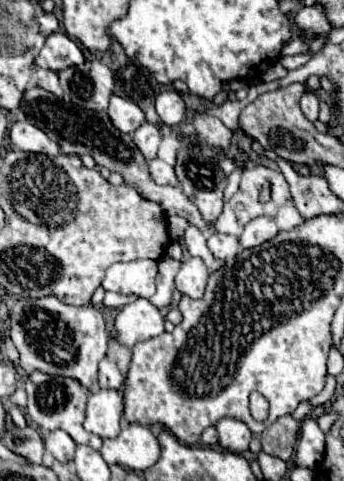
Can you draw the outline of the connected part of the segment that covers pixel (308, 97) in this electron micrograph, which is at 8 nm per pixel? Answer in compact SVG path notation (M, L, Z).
M304 92L302 98L300 98L300 108L304 112L304 116L310 120L310 122L316 122L318 120L318 110L320 110L320 102L318 102L318 96L314 92Z

